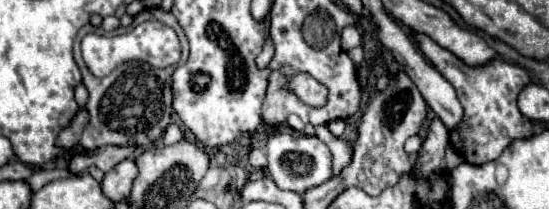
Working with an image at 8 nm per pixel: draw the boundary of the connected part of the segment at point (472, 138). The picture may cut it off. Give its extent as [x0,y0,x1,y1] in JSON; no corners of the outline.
[415,34,533,166]

